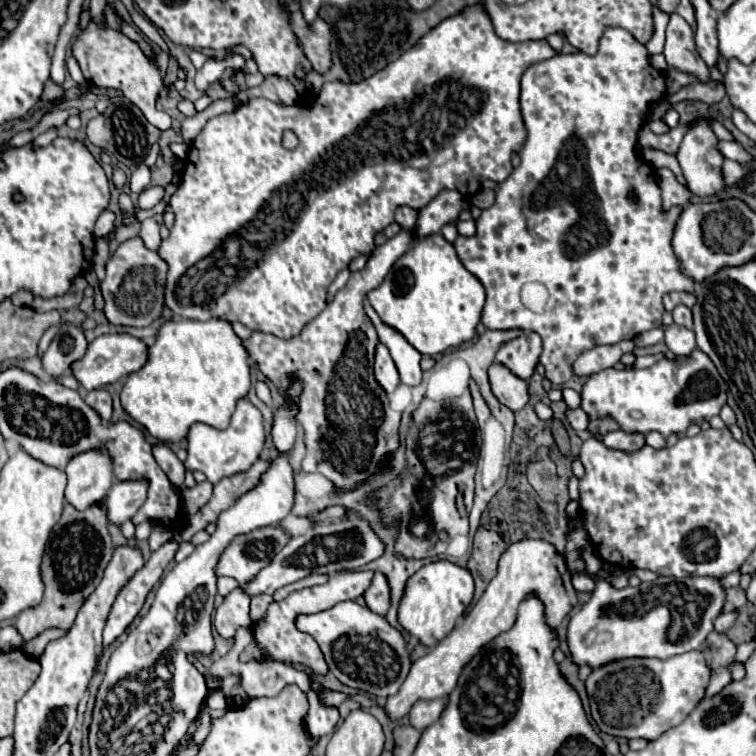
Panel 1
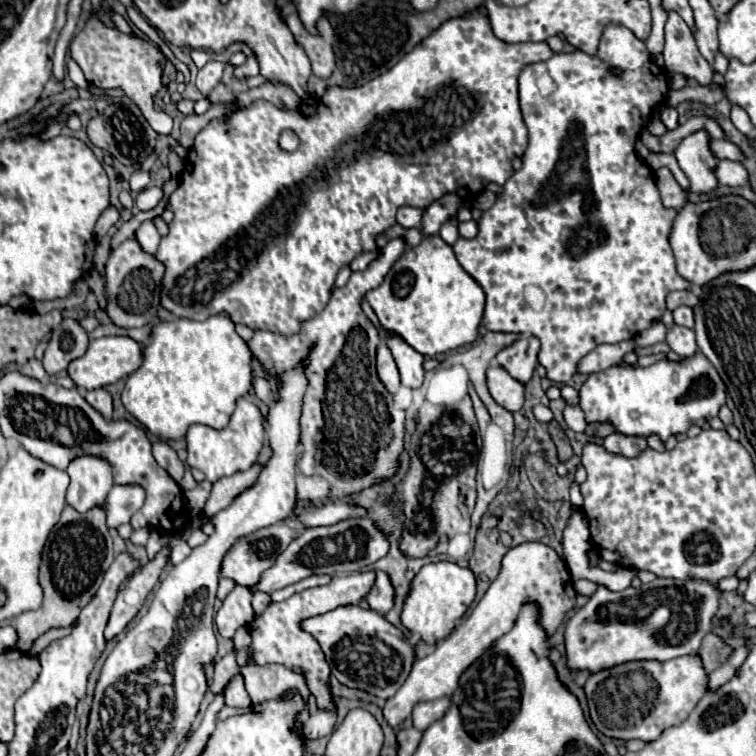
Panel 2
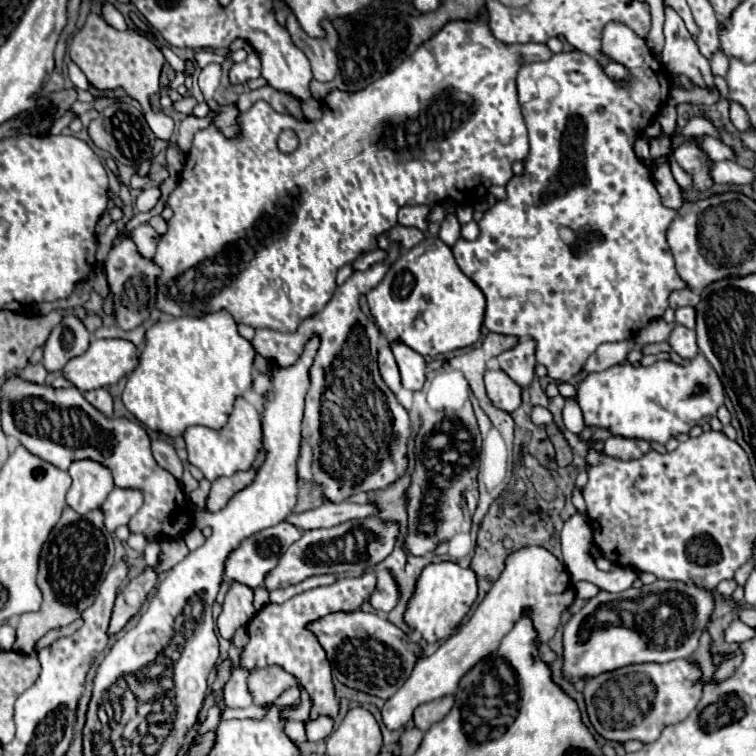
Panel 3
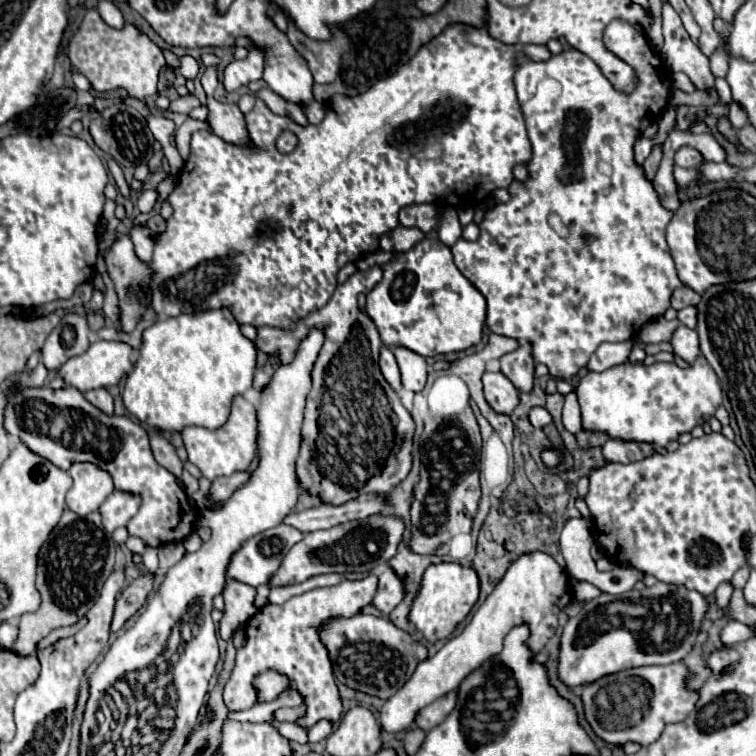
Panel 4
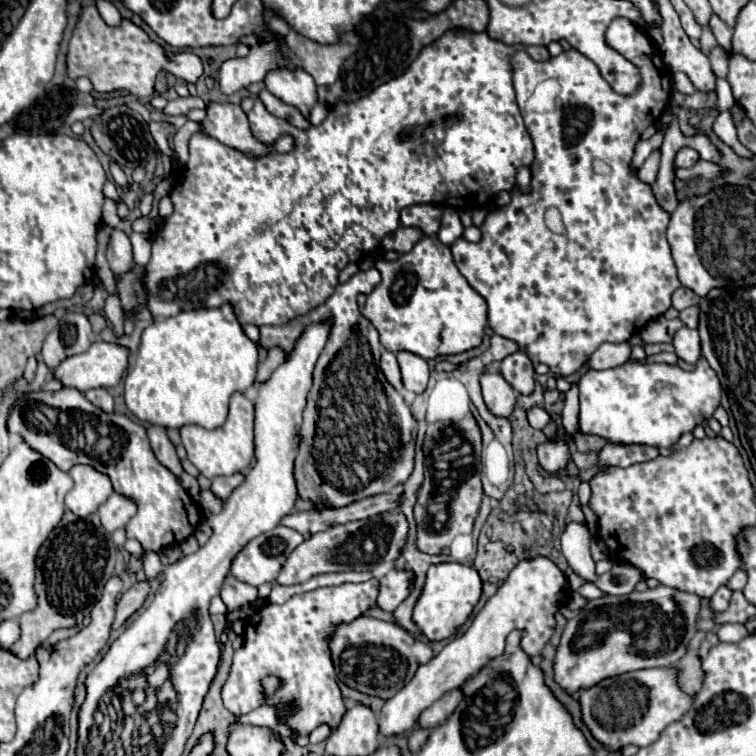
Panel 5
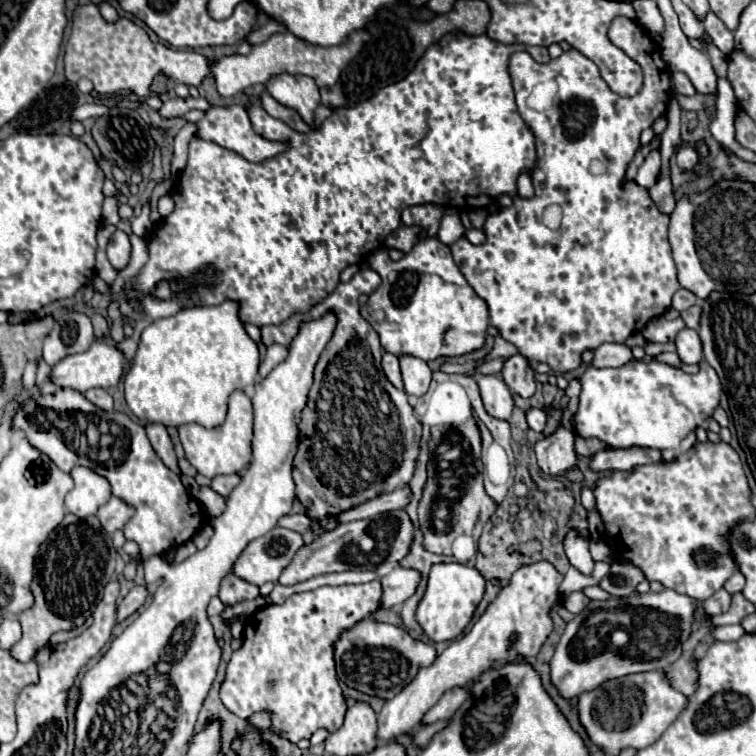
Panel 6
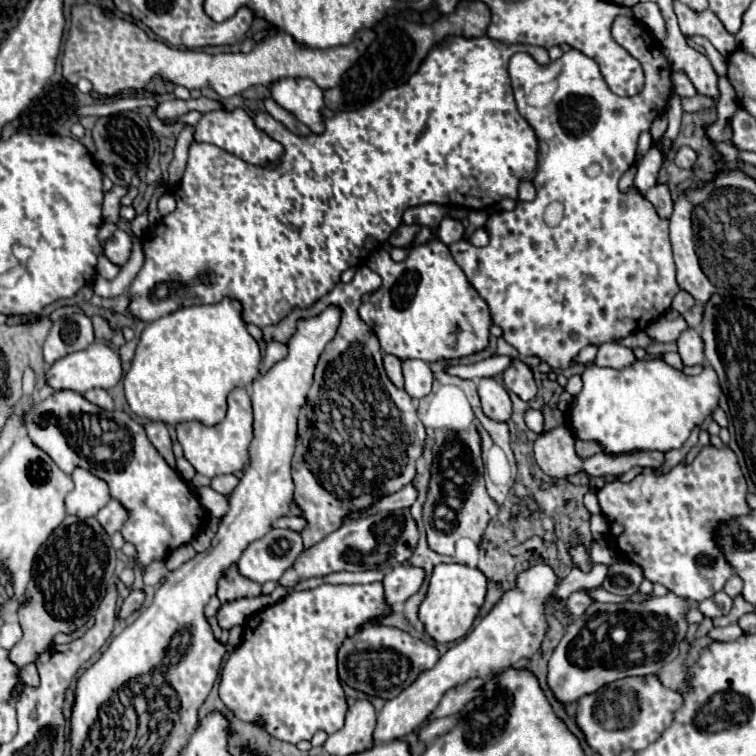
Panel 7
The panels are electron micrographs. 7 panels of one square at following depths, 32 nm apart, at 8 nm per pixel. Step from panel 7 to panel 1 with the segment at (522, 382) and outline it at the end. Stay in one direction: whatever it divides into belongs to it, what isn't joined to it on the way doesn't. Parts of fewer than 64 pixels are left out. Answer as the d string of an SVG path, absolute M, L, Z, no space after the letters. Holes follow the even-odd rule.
M530 332L522 334L510 342L506 342L498 352L496 352L496 362L504 364L514 376L522 380L530 380L534 374L534 368L538 364L538 356L542 352L540 336Z

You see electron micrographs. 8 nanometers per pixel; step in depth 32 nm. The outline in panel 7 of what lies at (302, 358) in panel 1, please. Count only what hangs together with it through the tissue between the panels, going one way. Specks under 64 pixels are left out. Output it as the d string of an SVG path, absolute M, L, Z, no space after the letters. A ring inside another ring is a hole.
M362 266L356 270L352 282L338 282L312 306L296 308L278 326L262 328L266 342L276 338L286 344L294 334L296 320L316 316L332 304L342 308L342 324L316 364L314 386L298 418L292 480L296 486L294 502L306 520L302 532L304 548L312 548L312 544L324 540L324 536L340 528L350 514L372 508L380 496L412 484L416 460L424 454L426 428L418 418L416 406L406 390L396 388L388 380L376 334L358 316L360 296L378 290L380 284L380 276L368 266Z

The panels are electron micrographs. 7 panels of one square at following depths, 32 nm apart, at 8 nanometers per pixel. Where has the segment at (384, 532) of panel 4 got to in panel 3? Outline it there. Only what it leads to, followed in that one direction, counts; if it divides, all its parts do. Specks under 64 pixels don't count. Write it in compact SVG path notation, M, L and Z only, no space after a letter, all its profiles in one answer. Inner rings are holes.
M368 516L364 520L348 520L348 522L342 522L332 528L308 530L280 558L278 566L266 576L264 586L268 590L284 588L290 584L298 584L310 576L316 576L316 574L360 576L392 554L398 534L400 534L398 522L392 522L392 520L384 522L378 516Z

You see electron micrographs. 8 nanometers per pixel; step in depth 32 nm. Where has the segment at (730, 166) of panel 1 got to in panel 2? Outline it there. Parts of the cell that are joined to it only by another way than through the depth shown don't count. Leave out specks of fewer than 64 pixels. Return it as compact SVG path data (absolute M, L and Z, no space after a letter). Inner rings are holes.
M720 160L720 164L716 166L716 180L728 186L744 186L750 184L750 172L740 162Z

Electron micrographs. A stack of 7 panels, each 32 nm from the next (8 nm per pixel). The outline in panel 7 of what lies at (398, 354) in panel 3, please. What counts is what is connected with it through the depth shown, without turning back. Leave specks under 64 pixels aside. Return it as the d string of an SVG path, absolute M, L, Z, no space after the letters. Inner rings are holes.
M406 360L406 362L402 362L402 372L404 372L404 380L406 380L404 390L412 398L420 400L420 398L424 398L432 392L434 376L432 376L430 366L424 360Z

